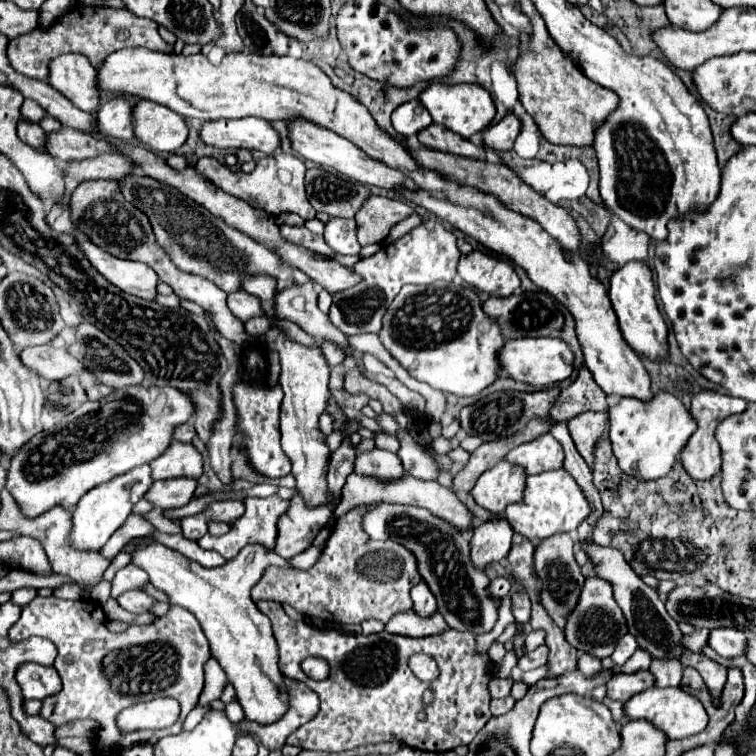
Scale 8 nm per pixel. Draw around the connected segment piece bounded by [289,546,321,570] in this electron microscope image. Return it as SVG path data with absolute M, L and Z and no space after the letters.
M311 546L311 548L307 548L305 552L301 552L301 554L297 554L295 558L291 558L289 562L301 570L301 568L311 568L311 566L317 562L319 556L321 556L321 550L319 550L317 546Z

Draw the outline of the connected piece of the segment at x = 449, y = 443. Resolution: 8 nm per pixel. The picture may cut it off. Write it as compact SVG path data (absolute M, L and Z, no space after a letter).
M440 436L433 442L433 447L435 451L439 454L447 454L447 452L459 446L460 441L456 437L446 439L443 436Z

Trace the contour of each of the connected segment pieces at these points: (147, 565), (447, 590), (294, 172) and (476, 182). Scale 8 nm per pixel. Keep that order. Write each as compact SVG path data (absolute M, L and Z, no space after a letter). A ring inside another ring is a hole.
M145 536L133 538L131 544L135 546L131 562L149 574L151 584L157 590L161 588L171 604L197 616L209 640L211 654L237 690L237 700L243 706L245 716L259 724L271 724L281 718L287 710L287 690L277 668L277 642L269 618L261 614L251 600L251 588L261 580L267 566L293 566L273 550L269 552L257 544L245 546L231 562L217 568L205 568L161 542L147 542Z
M381 504L369 510L363 518L363 530L373 540L393 540L409 548L417 562L419 574L425 578L427 586L437 598L437 610L443 614L445 622L455 630L469 630L473 634L489 632L497 620L497 602L493 602L485 588L489 578L483 570L475 570L469 560L469 540L457 528L451 528L445 520L435 518L425 508ZM453 530L453 532L451 532Z
M271 154L265 156L263 160L257 162L255 170L251 174L245 174L241 170L229 170L227 166L217 164L217 158L213 156L203 156L197 164L195 170L201 172L209 182L225 190L227 194L233 194L245 202L249 202L255 208L265 210L271 216L279 216L281 212L295 212L305 220L315 218L315 210L307 200L305 194L305 162L293 154Z
M425 146L415 148L415 150L411 148L411 152L423 166L439 170L441 174L445 174L445 176L449 176L457 182L463 182L467 186L473 186L481 192L495 194L497 198L501 198L501 202L507 208L511 208L515 212L521 212L523 216L533 218L537 224L541 224L541 228L545 232L549 232L561 246L565 246L571 252L579 252L583 236L581 236L579 226L573 220L573 216L565 208L557 206L557 204L551 204L547 198L541 198L541 194L537 194L531 186L525 186L525 182L521 182L521 178L517 178L517 174L513 170L509 170L507 166L499 166L499 164L491 164L491 162L483 162L483 160L473 160L473 158L461 158L461 156L445 154L445 152L439 152L439 150L425 148Z

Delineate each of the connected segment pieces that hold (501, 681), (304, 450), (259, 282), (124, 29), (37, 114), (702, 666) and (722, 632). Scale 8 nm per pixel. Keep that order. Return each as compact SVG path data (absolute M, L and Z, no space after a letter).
M494 677L489 683L489 690L491 690L491 696L493 696L493 698L505 698L505 696L509 696L513 683L514 680L511 677Z
M271 328L265 336L261 336L261 342L267 348L277 350L281 356L281 388L285 392L285 398L281 404L281 446L293 462L291 472L297 478L297 490L303 494L309 506L327 504L329 492L325 486L325 474L327 474L329 450L325 446L325 436L317 426L317 418L319 414L323 414L325 404L331 396L327 388L331 370L325 364L321 348L317 346L307 348L297 342L291 342L281 330Z
M249 276L243 280L243 290L259 296L259 300L263 302L263 310L267 312L267 316L275 316L273 312L273 296L275 296L275 280L271 276Z
M83 6L83 24L71 26L51 26L47 30L33 30L33 34L23 34L21 38L13 38L7 46L7 58L11 66L37 80L47 78L49 62L65 52L81 52L85 54L93 66L99 66L111 52L127 48L127 46L143 46L155 52L171 52L173 46L165 44L157 32L157 24L149 18L137 18L129 14L125 8L97 8L97 6Z
M25 100L21 104L21 118L25 122L31 122L31 124L39 124L43 118L47 116L47 112L37 104L37 102L31 102L31 100Z
M695 652L683 654L681 662L683 662L683 666L693 666L703 676L703 680L711 692L719 692L723 688L725 678L727 678L725 666L717 664L715 660L707 658L705 654L695 654Z
M717 628L709 634L709 646L723 658L735 658L745 656L747 650L747 638L741 630L733 628Z

